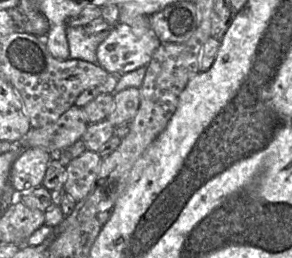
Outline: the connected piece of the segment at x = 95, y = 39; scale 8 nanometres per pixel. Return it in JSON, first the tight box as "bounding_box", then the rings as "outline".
{"bounding_box":[66,27,111,64],"outline":[[[66,27],[69,46],[69,59],[83,60],[97,64],[96,51],[101,42],[109,35],[111,29],[89,35],[84,27]]]}

